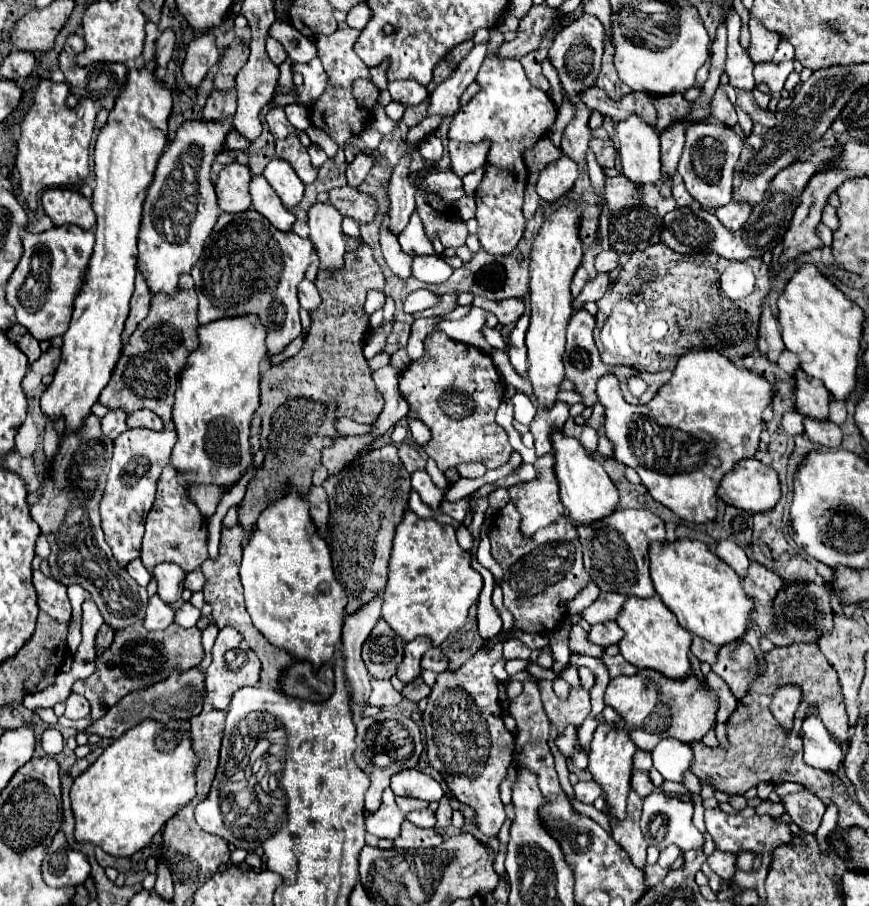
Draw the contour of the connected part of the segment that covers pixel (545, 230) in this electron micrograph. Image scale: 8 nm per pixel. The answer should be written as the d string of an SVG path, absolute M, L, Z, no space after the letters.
M578 202L562 206L542 224L534 238L530 256L530 328L526 332L528 348L528 382L532 384L534 398L540 410L550 410L558 402L560 382L566 378L564 372L564 348L566 348L566 326L574 312L570 280L582 262L584 248L578 238Z

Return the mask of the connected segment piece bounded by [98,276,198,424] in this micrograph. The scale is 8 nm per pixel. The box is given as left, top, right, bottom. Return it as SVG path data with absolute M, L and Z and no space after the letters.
M184 276L180 284L182 286L176 296L158 294L152 300L150 314L146 316L146 320L138 324L130 342L122 348L114 374L98 398L102 406L112 410L124 410L126 414L140 408L148 408L156 412L164 424L172 422L172 404L178 386L178 376L186 366L188 354L194 348L198 348L198 334L196 334L198 302L194 292L194 282L190 276Z

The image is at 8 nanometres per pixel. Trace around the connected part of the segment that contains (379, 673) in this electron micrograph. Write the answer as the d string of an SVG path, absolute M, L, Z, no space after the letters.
M380 618L362 646L362 658L370 676L390 680L396 674L402 656L404 656L404 640L388 626L384 618Z

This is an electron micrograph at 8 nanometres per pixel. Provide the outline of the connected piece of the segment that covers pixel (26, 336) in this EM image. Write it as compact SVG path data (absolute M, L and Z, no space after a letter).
M12 324L12 326L6 330L6 334L8 334L10 340L14 340L14 342L20 346L20 350L28 356L30 362L34 362L34 358L38 358L38 354L42 352L42 350L40 350L40 342L38 342L24 326Z

